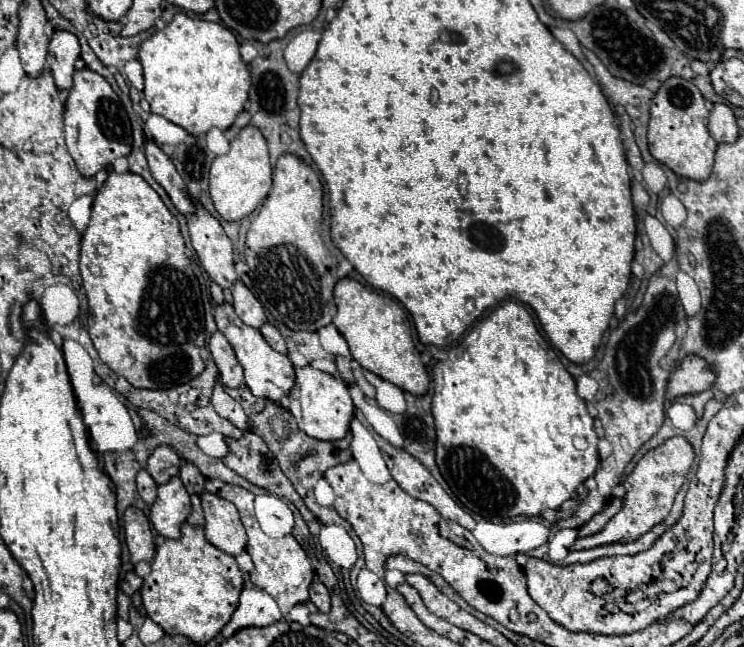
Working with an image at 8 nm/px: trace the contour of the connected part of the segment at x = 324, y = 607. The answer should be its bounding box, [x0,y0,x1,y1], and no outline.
[310,581,330,613]

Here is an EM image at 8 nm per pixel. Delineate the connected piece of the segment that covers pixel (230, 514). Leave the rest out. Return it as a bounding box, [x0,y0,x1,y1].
[200,491,248,555]

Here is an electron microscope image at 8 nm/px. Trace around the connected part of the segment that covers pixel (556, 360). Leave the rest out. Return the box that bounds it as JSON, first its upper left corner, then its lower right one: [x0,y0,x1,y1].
[432,301,600,519]

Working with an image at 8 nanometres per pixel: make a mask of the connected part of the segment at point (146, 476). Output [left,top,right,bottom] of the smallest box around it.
[136,469,158,505]

